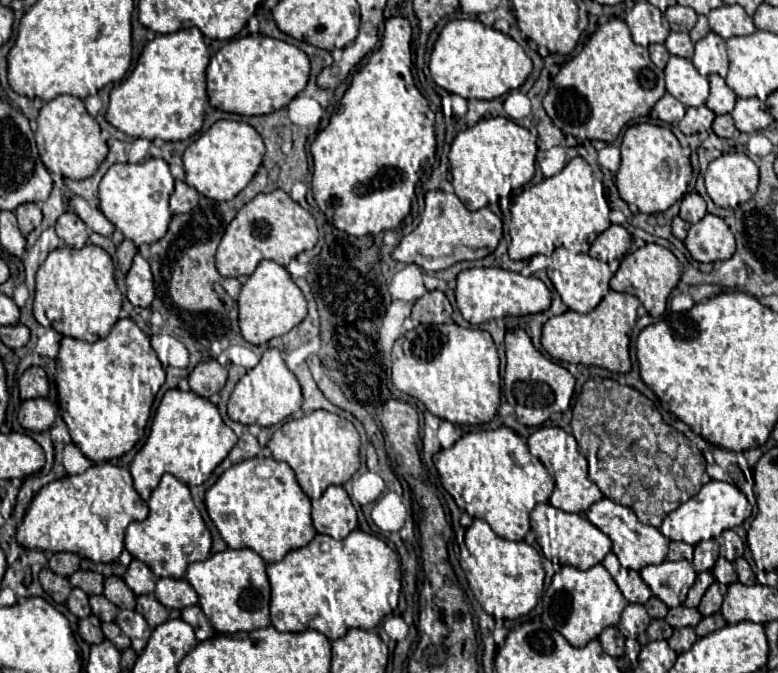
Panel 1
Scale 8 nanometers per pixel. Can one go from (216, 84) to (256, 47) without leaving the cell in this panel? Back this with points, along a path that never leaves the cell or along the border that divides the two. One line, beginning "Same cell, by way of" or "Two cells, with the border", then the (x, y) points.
Same cell, by way of (231, 81), (240, 68)

